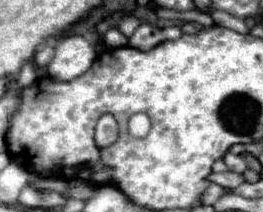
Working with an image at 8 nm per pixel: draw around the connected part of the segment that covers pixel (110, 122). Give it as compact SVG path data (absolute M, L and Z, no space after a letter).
M103 115L95 127L95 145L99 149L109 147L117 139L117 121L111 115Z

